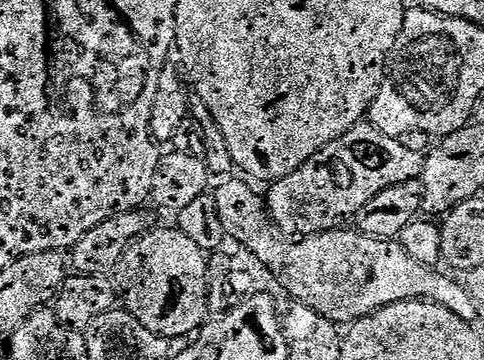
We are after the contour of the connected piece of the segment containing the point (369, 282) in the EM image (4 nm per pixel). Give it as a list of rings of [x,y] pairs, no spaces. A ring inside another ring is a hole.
[[[249,180],[226,181],[212,193],[214,209],[223,224],[225,236],[239,242],[251,258],[254,257],[282,284],[282,289],[291,297],[291,302],[316,311],[321,317],[327,317],[335,323],[351,323],[361,317],[403,298],[442,299],[450,285],[429,265],[422,265],[399,244],[397,240],[381,241],[378,237],[369,237],[366,233],[353,233],[347,227],[327,229],[305,238],[306,245],[286,245],[281,232],[270,219],[263,198],[254,194],[255,186]]]

